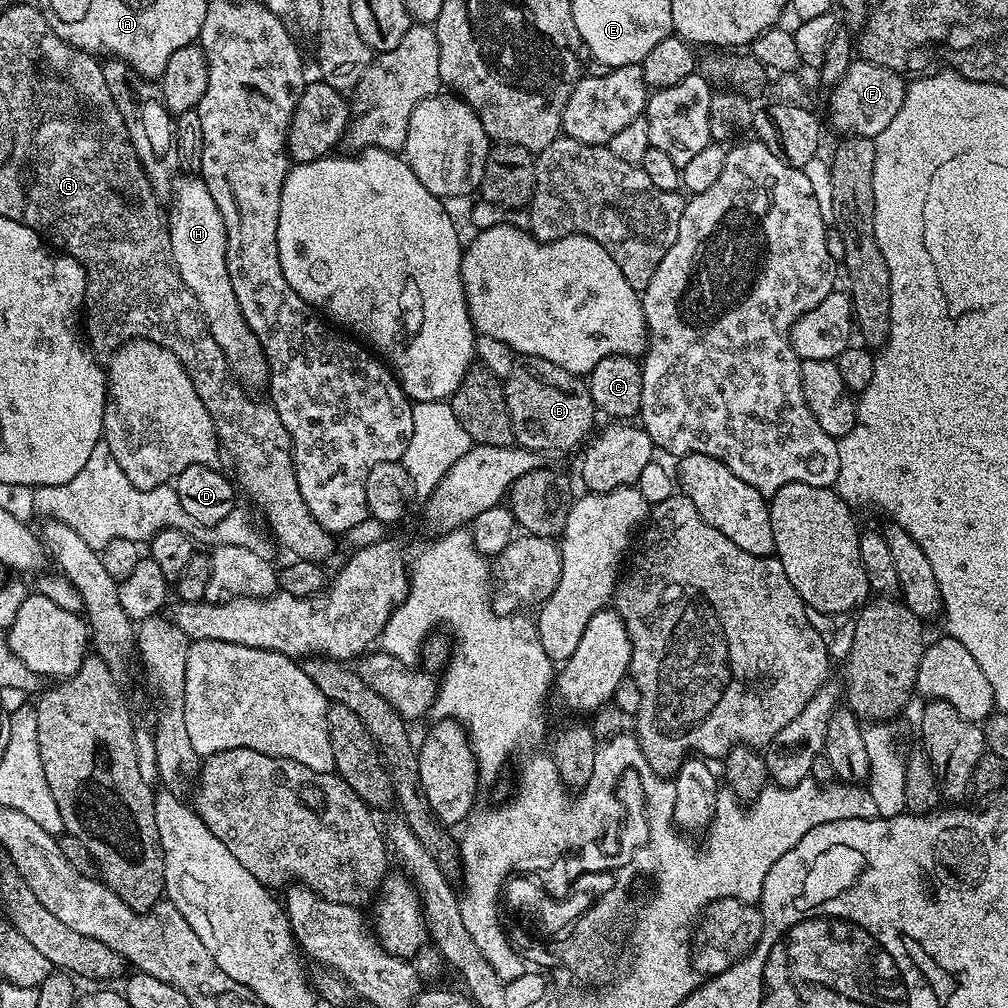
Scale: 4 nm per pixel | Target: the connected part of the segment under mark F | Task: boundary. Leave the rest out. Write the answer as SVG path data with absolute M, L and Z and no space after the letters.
M866 58L853 59L846 74L835 86L836 109L832 112L832 124L840 134L871 136L875 138L894 122L894 114L902 110L908 93L906 80L897 69L874 66Z

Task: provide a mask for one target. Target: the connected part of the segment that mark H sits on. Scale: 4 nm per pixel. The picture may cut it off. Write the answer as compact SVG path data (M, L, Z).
M184 174L179 177L174 191L170 196L172 216L167 217L168 233L172 257L176 263L178 274L186 286L190 286L190 294L198 298L198 306L202 310L208 329L222 346L226 354L228 365L232 367L232 374L245 389L267 389L270 384L268 371L268 356L262 350L254 330L242 318L242 310L234 298L234 286L230 286L230 274L226 266L226 222L222 222L222 214L218 210L218 202L210 198L210 190L206 190L204 181L196 174Z

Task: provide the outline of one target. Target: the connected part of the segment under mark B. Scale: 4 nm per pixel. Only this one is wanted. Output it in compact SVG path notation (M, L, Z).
M526 356L503 385L510 422L516 435L515 443L519 447L541 454L572 452L593 435L592 427L598 413L587 383L581 377L562 370L562 366L554 366L554 362L546 362L537 356Z

